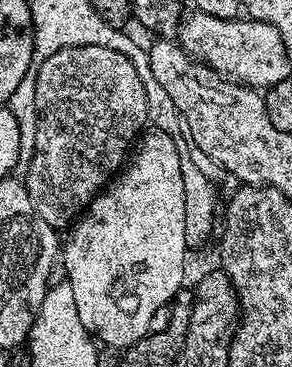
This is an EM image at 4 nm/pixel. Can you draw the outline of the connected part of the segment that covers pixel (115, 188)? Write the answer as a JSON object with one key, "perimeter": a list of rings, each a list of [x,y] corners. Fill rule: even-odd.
{"perimeter":[[[153,127],[147,128],[141,134],[128,164],[91,201],[69,233],[60,261],[66,264],[64,277],[72,287],[80,323],[84,323],[86,330],[103,345],[111,345],[121,351],[135,345],[151,332],[154,316],[161,309],[163,312],[174,300],[186,277],[188,252],[184,241],[184,184],[180,154],[172,135]]]}

